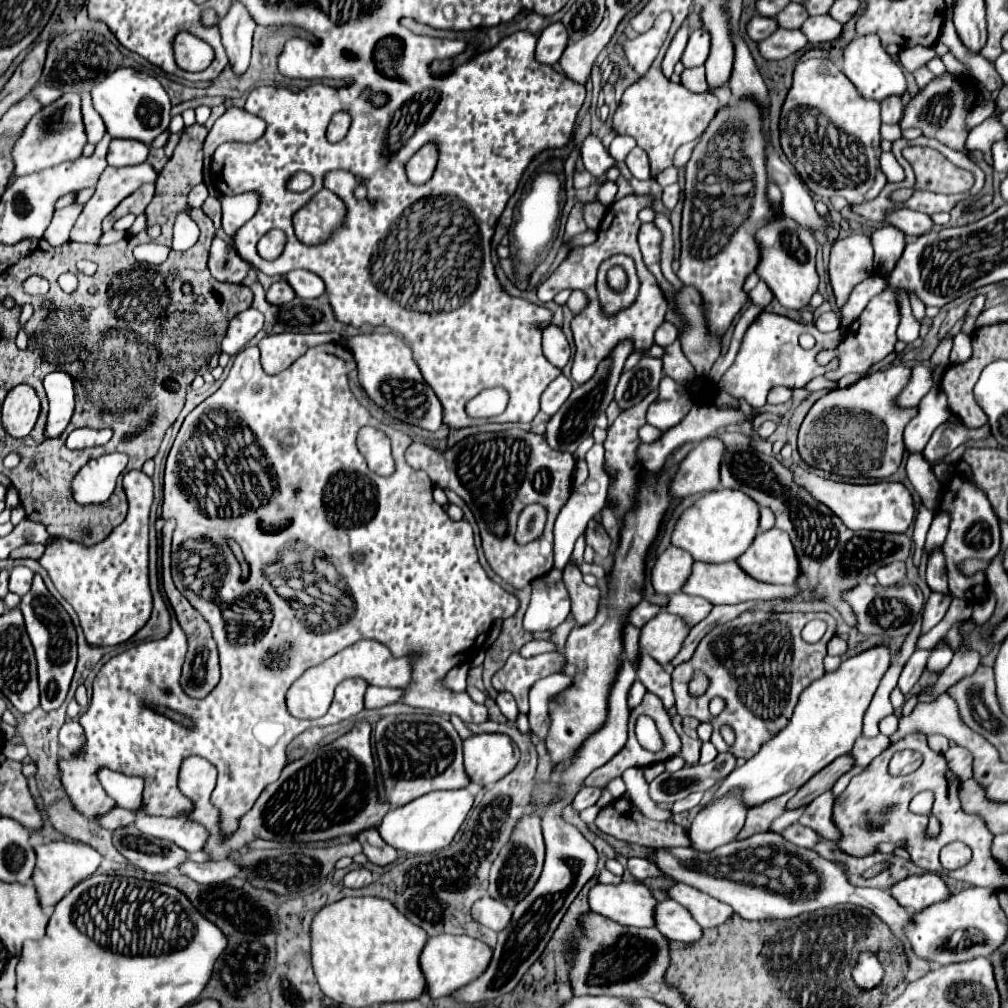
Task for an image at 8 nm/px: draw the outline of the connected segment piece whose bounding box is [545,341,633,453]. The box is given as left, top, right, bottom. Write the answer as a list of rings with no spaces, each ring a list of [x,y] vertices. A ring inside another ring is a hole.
[[[629,341],[619,343],[619,345],[611,351],[611,355],[601,361],[601,365],[597,367],[597,373],[595,373],[587,383],[579,385],[579,387],[569,395],[569,399],[563,403],[563,407],[549,419],[545,437],[547,437],[547,443],[549,443],[553,449],[567,451],[567,453],[575,453],[577,447],[581,445],[581,441],[593,433],[597,417],[599,417],[601,413],[605,413],[605,409],[607,409],[609,403],[613,401],[615,385],[617,385],[617,381],[619,381],[619,377],[621,377],[623,363],[625,363],[625,359],[629,357],[631,351],[633,351],[633,349],[631,349],[631,343],[629,343]]]

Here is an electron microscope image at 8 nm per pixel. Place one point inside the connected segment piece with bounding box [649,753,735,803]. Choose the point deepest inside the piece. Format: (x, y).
(668, 787)

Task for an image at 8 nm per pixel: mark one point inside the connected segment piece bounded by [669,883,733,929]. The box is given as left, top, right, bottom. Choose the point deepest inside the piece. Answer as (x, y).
(709, 912)

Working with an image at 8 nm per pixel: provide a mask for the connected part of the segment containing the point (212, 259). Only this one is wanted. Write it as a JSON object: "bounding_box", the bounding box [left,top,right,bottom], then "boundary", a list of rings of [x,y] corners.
{"bounding_box":[209,237,251,283],"boundary":[[[219,237],[213,239],[211,253],[209,253],[209,271],[215,279],[241,283],[247,277],[249,269],[251,265],[245,259],[241,259],[227,241]]]}

